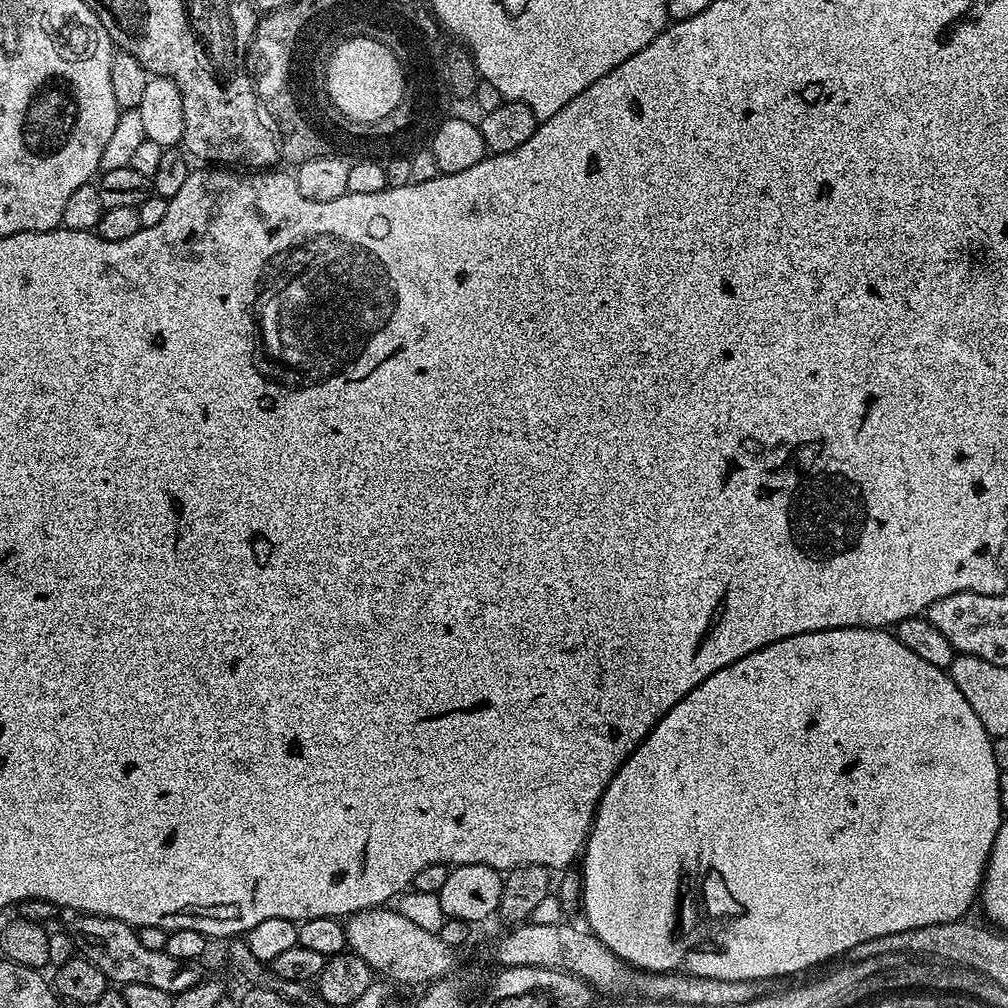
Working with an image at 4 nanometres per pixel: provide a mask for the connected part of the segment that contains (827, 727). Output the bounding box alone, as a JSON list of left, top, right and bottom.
[582,628,1002,980]

